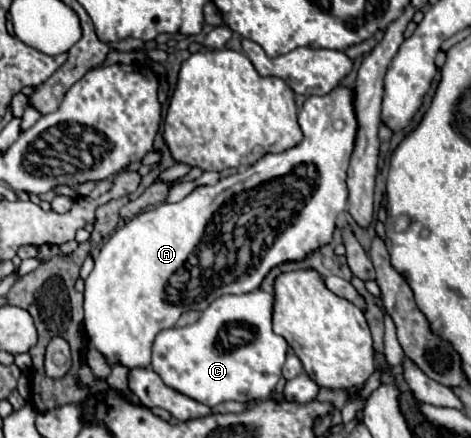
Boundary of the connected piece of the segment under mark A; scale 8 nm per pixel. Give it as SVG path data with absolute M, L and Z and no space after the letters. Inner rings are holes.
M337 85L327 95L313 95L313 97L309 97L305 101L303 109L299 111L299 125L301 125L301 129L305 133L301 145L297 145L293 149L287 149L283 153L269 153L269 155L261 157L257 163L253 163L251 167L247 167L245 171L239 171L239 173L235 173L231 177L219 179L219 183L215 183L215 185L199 185L179 203L161 203L159 207L155 207L151 211L143 211L143 213L135 215L123 227L119 227L111 235L111 239L101 247L99 255L95 257L95 267L93 267L91 275L85 281L85 319L83 319L83 323L85 323L85 331L89 335L89 345L95 347L97 351L101 351L111 365L115 361L121 361L129 369L133 369L133 367L147 367L151 363L151 349L153 349L153 341L155 341L157 333L163 331L163 329L175 327L175 323L177 323L181 313L191 311L191 309L193 311L205 311L221 295L255 291L255 289L261 287L263 279L269 275L269 271L273 267L277 267L281 263L287 263L287 261L303 261L315 249L325 247L325 245L329 245L333 241L333 231L337 227L337 217L339 217L339 213L345 211L347 197L349 197L347 185L345 185L345 181L347 181L347 165L349 165L355 141L357 141L357 129L359 129L357 113L355 113L355 89L353 87ZM229 197L231 197L229 207L235 207L235 209L227 217L227 199Z

